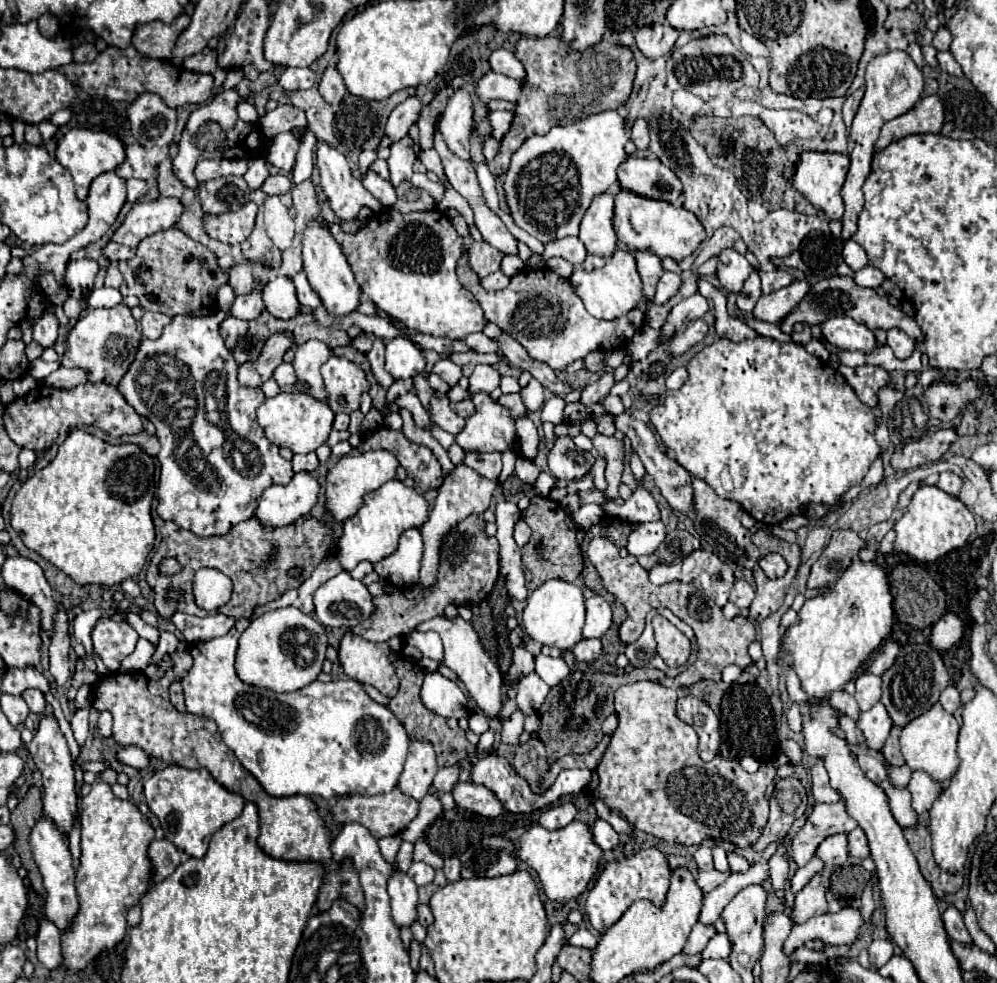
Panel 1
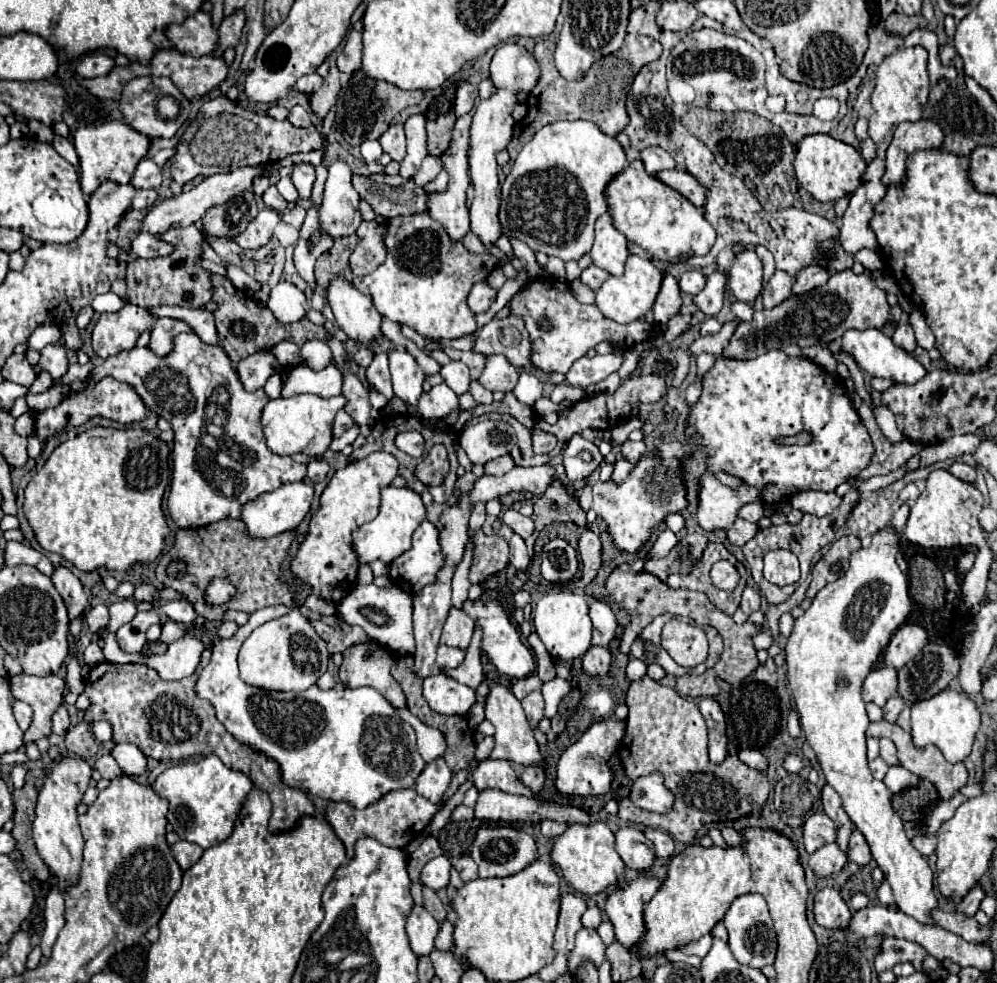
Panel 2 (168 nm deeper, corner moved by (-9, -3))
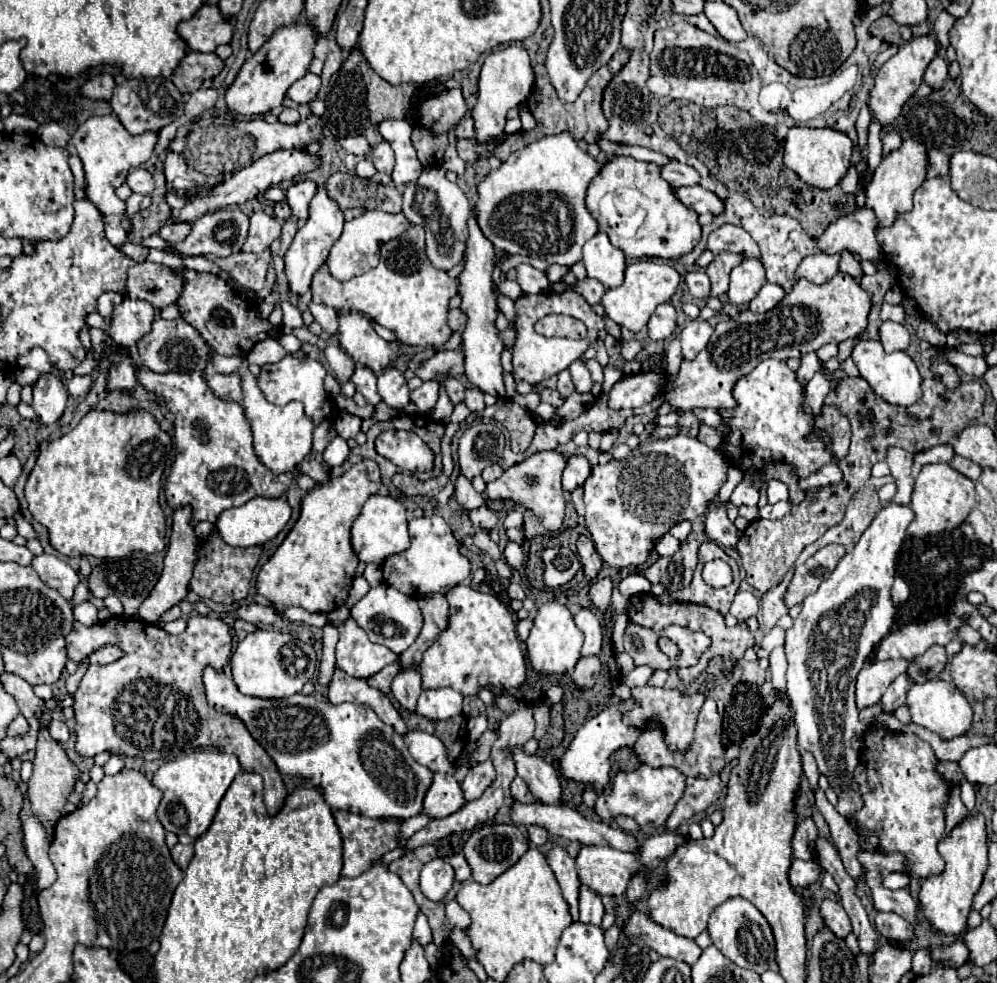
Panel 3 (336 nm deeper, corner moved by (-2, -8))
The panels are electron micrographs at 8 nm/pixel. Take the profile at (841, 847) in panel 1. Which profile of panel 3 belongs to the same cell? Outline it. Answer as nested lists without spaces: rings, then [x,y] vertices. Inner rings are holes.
[[[794,860],[788,872],[788,878],[794,888],[806,888],[806,886],[812,886],[816,880],[820,880],[822,874],[824,870],[816,860]]]

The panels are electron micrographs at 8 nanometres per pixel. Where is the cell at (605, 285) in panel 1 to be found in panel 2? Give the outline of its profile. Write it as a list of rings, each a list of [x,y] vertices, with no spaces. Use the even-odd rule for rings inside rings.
[[[629,255],[627,265],[625,265],[625,275],[623,277],[611,275],[603,283],[603,287],[597,291],[597,307],[605,317],[617,323],[633,323],[637,319],[643,319],[645,313],[655,303],[655,297],[661,289],[661,281],[663,281],[663,271],[657,269],[653,261],[639,255]]]

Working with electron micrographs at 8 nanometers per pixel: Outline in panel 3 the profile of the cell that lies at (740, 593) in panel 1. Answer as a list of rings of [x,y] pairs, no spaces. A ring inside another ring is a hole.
[[[738,590],[736,592],[736,598],[732,602],[732,608],[730,608],[730,614],[742,624],[746,618],[750,616],[756,616],[760,610],[760,602],[758,598],[752,594],[752,592],[746,592],[746,590]]]

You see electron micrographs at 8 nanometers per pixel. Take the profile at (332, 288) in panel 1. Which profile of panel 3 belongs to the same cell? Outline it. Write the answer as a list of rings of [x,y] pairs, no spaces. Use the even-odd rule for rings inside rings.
[[[344,310],[338,314],[338,340],[356,364],[368,366],[374,372],[384,370],[394,360],[388,342],[382,340],[370,320],[356,310]]]

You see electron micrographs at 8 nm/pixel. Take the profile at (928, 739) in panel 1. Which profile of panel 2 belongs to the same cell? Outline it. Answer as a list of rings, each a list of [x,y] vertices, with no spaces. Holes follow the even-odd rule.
[[[951,687],[939,691],[937,695],[933,695],[929,699],[921,699],[911,705],[913,743],[917,747],[935,743],[941,749],[941,753],[945,755],[945,759],[951,763],[963,761],[971,753],[971,745],[973,745],[979,725],[981,725],[981,711],[979,711],[977,703],[963,691],[957,691]]]

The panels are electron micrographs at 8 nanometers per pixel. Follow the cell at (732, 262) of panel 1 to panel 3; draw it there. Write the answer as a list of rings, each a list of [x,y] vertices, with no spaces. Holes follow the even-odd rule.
[[[746,258],[742,260],[730,274],[730,288],[728,288],[728,300],[734,306],[746,306],[750,300],[758,294],[758,290],[764,286],[766,274],[760,260]]]

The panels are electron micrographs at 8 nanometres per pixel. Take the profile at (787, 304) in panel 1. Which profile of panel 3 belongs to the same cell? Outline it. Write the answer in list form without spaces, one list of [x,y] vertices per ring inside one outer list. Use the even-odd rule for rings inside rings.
[[[814,254],[802,260],[800,268],[796,270],[796,280],[804,278],[812,284],[824,284],[830,278],[834,278],[838,274],[838,262],[840,262],[840,254]]]

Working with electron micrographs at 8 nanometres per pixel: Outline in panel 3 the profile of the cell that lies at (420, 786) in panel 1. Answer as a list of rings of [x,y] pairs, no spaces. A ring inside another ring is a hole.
[[[436,772],[434,780],[424,796],[422,812],[432,818],[444,818],[456,812],[464,804],[462,788],[450,774]]]

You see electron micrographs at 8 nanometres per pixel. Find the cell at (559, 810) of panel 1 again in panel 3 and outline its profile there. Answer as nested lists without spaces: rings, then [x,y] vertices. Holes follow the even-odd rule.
[[[530,826],[528,836],[530,836],[530,842],[536,844],[536,846],[546,844],[546,840],[548,840],[548,832],[544,828],[540,828],[540,826]]]

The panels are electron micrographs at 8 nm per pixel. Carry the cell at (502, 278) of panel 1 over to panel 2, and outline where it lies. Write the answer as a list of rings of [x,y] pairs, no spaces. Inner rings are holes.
[[[481,281],[481,283],[475,283],[475,287],[471,289],[467,297],[467,305],[475,315],[479,315],[489,311],[489,305],[495,301],[495,297],[497,297],[497,291],[491,289],[485,281]]]

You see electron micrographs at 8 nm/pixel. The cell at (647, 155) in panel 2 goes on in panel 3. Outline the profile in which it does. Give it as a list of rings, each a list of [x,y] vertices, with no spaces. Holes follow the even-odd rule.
[[[676,160],[660,166],[660,176],[672,186],[694,186],[700,182],[700,176],[692,166],[680,164]]]

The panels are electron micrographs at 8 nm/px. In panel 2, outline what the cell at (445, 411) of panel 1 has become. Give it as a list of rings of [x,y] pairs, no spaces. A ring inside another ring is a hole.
[[[445,383],[431,387],[431,391],[423,393],[419,399],[419,405],[417,405],[419,415],[425,419],[441,419],[457,407],[459,407],[457,395]]]

